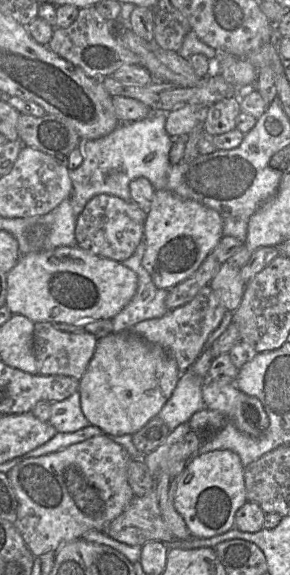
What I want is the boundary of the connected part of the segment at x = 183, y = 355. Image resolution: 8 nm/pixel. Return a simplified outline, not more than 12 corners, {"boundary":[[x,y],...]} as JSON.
{"boundary":[[210,285],[128,332],[164,349],[183,374],[226,307]]}

